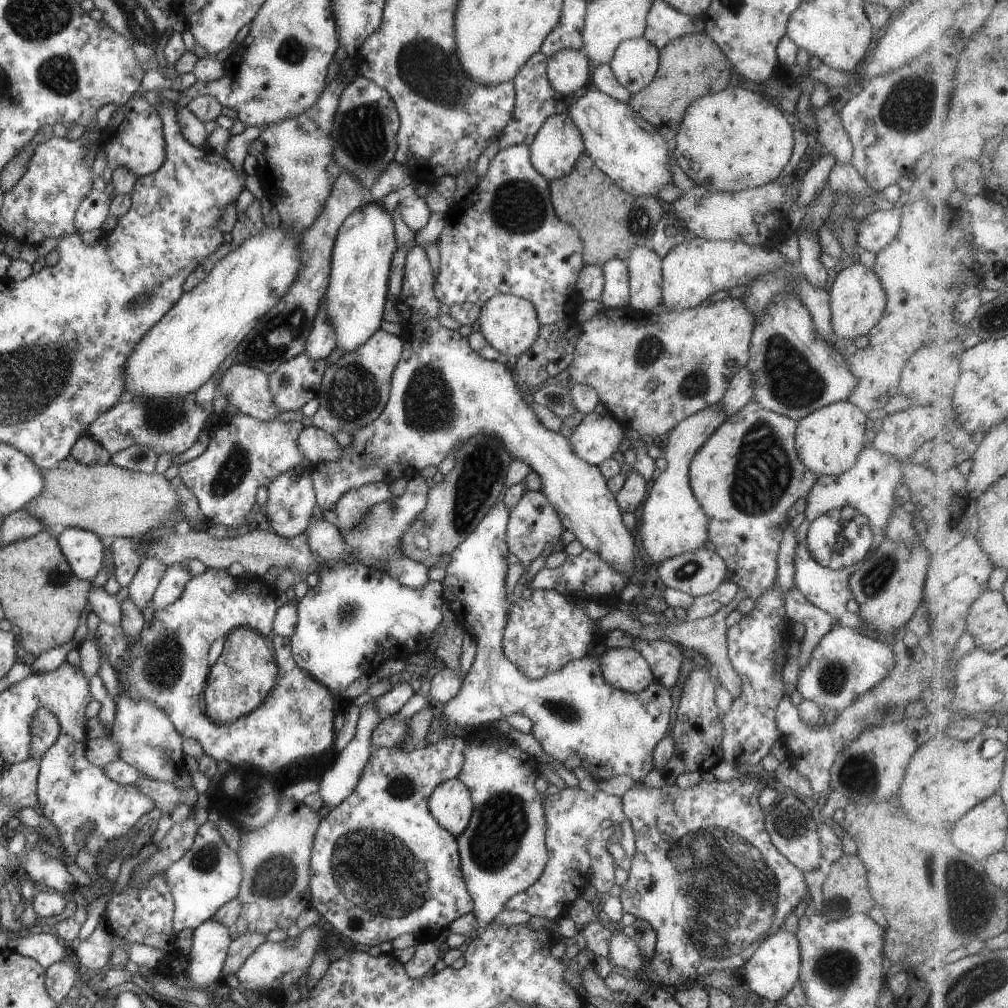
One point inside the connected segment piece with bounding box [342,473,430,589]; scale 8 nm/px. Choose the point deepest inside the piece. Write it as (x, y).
(375, 541)

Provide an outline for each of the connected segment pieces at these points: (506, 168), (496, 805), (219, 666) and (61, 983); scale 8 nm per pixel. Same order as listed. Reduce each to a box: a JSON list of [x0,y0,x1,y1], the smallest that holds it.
[[434,143,585,326],[456,723,548,925],[204,627,278,723],[45,958,79,1005]]

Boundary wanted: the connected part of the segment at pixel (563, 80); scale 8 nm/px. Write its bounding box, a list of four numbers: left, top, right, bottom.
[547,49,592,99]

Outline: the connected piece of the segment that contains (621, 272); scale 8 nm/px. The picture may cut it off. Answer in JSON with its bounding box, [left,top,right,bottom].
[600,258,629,309]

